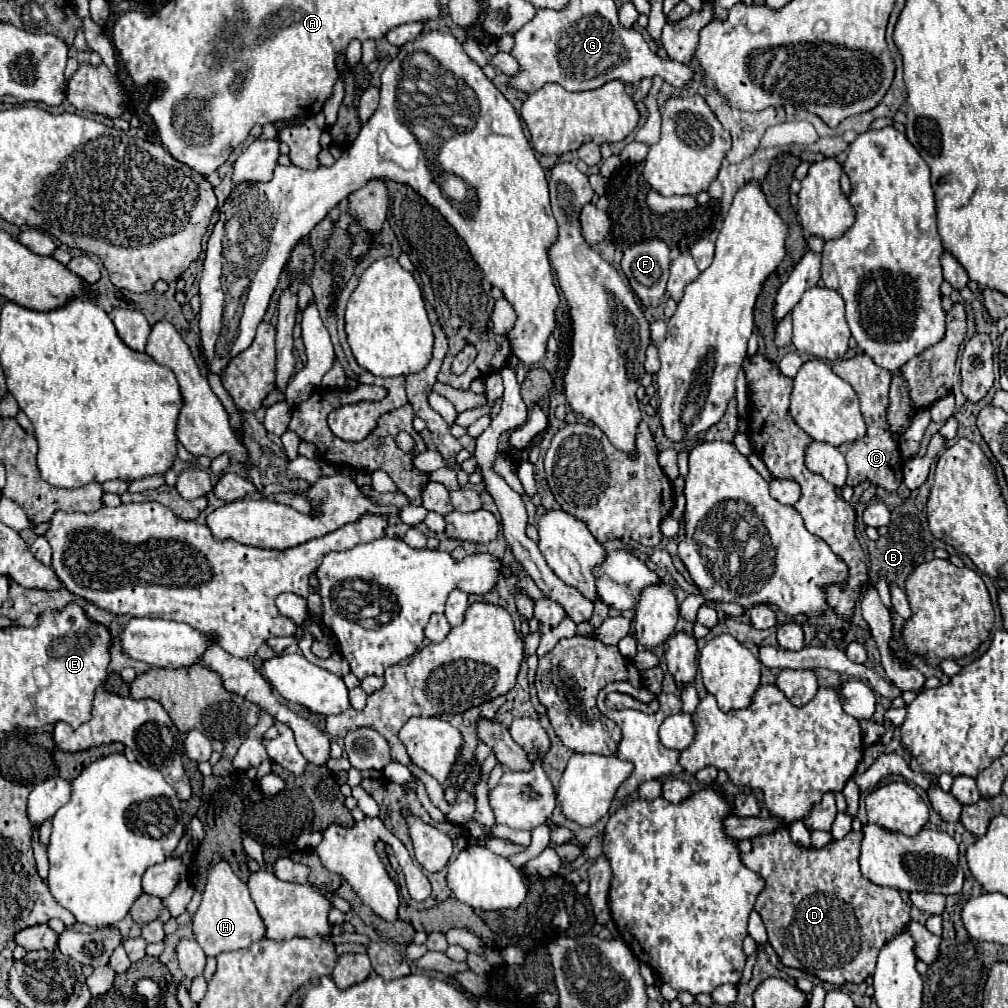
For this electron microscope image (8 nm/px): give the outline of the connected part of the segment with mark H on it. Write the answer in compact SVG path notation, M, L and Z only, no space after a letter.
M225 860L217 862L209 872L203 902L193 916L193 934L207 956L219 956L221 952L249 948L249 944L265 938L265 922L253 904L247 884L235 876Z

